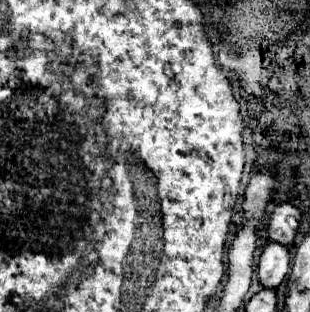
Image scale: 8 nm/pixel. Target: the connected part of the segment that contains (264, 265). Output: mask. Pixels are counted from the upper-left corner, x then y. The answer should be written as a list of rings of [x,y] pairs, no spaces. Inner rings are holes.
[[[267,244],[257,264],[259,284],[263,288],[277,288],[289,272],[289,262],[291,262],[291,256],[285,246]]]

